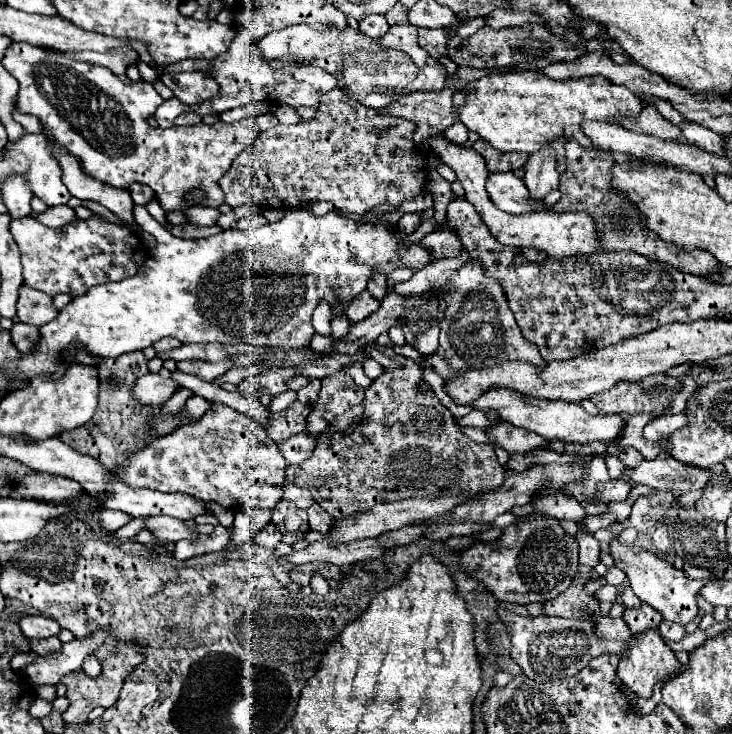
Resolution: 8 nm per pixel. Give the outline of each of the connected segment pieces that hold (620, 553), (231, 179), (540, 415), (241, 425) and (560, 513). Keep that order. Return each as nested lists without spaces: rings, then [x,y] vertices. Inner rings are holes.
[[[613,536],[609,540],[609,554],[613,556],[615,566],[621,568],[627,574],[635,596],[641,598],[643,602],[647,602],[649,606],[653,606],[657,612],[661,612],[665,620],[677,622],[681,626],[695,620],[697,610],[699,610],[697,602],[695,602],[695,596],[699,594],[701,586],[709,582],[709,579],[691,580],[681,570],[673,568],[671,562],[661,560],[659,556],[651,554],[649,550],[645,550],[641,546],[627,546],[627,544],[619,542],[619,536]]]
[[[335,88],[321,98],[313,120],[301,120],[295,126],[273,126],[261,132],[255,144],[233,160],[229,172],[219,180],[225,202],[233,208],[243,204],[255,204],[259,208],[303,208],[313,200],[325,200],[339,212],[353,212],[359,216],[379,204],[399,206],[421,194],[427,184],[427,160],[413,142],[415,128],[413,122],[389,114],[383,116]]]
[[[489,388],[487,392],[483,392],[483,396],[479,396],[473,402],[473,408],[483,410],[483,412],[493,410],[497,414],[499,422],[509,422],[513,426],[525,428],[529,432],[539,434],[545,440],[561,440],[561,442],[577,442],[577,444],[587,444],[587,442],[595,442],[595,440],[613,442],[623,430],[623,418],[619,414],[589,416],[579,404],[567,404],[563,400],[559,400],[559,402],[557,400],[539,400],[533,396],[523,396],[509,388]]]
[[[217,402],[199,422],[151,440],[147,448],[133,452],[111,474],[131,488],[187,492],[201,500],[217,502],[223,508],[275,508],[283,498],[285,466],[287,462],[277,444],[262,426]]]
[[[563,492],[537,494],[535,500],[531,502],[531,506],[535,506],[537,512],[549,514],[549,516],[559,520],[580,522],[586,515],[583,508],[581,508],[581,504],[575,498],[571,498],[571,496],[563,494]]]

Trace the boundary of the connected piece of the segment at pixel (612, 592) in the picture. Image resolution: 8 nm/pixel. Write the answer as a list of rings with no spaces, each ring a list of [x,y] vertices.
[[[603,586],[603,588],[599,588],[597,592],[595,592],[595,596],[597,596],[597,600],[599,602],[615,602],[617,600],[617,588],[615,586]]]

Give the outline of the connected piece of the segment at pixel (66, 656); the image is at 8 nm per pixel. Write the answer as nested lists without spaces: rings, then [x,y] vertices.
[[[97,632],[91,638],[85,640],[73,640],[67,644],[61,644],[59,652],[37,656],[31,664],[27,664],[27,678],[33,682],[33,686],[41,684],[59,684],[61,678],[69,672],[79,672],[85,656],[95,652],[99,644],[105,640],[105,632]]]

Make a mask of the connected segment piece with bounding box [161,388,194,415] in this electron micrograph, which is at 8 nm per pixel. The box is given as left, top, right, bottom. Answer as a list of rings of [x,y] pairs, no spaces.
[[[183,388],[177,391],[165,404],[161,406],[161,414],[169,415],[173,412],[178,412],[183,406],[188,398],[193,396],[194,393],[187,389]]]

